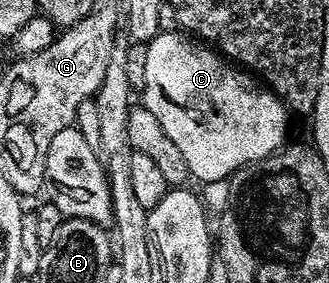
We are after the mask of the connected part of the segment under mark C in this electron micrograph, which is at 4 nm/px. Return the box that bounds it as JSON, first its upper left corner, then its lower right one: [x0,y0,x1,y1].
[142,31,289,181]

